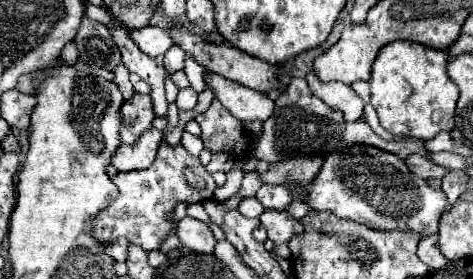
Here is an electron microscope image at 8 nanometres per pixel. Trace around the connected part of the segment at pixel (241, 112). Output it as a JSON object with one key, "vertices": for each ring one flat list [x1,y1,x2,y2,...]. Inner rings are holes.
{"vertices":[[216,74,208,76,206,84,214,90,222,106,238,120,252,118,252,120,266,122,272,116,274,102,262,92,256,92,244,84,238,84,234,80,228,80]]}

